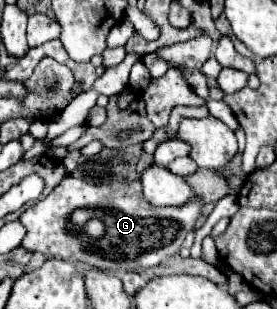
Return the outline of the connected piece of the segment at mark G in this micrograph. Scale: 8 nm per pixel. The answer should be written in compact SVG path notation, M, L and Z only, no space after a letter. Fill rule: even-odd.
M64 177L50 195L36 201L20 215L20 223L26 227L26 237L20 247L116 273L154 267L164 257L178 253L186 233L194 229L202 207L204 201L200 197L192 197L178 209L154 207L144 199L138 181L94 185L84 179ZM76 209L92 209L94 217L72 237L68 221L70 213Z

